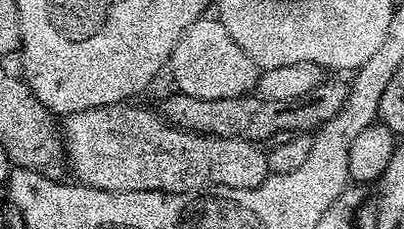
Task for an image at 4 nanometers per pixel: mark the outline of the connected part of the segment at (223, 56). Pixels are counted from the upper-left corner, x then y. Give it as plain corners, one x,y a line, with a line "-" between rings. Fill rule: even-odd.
204,19
195,24
192,29
187,30
183,40
175,48
175,55
171,59
170,68
175,69
175,81
179,84
178,92
197,99
237,99
238,97
246,97
258,90
261,78
260,66
256,65
254,59
245,51
241,51
241,47
237,47
233,35
229,35
229,31
225,31
223,22
218,19
212,19
212,21

